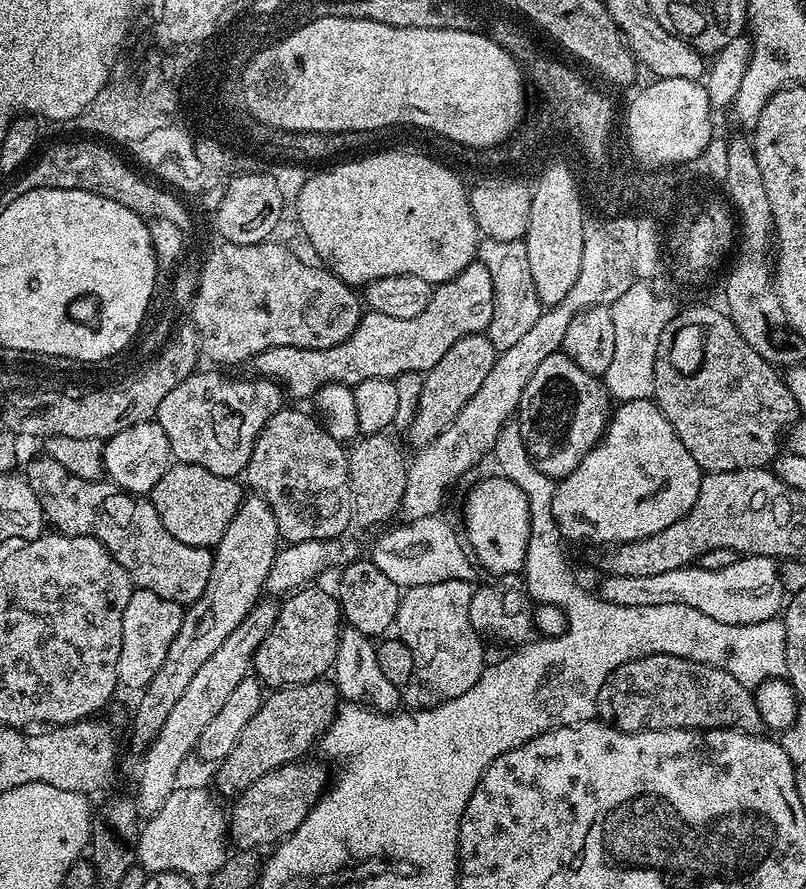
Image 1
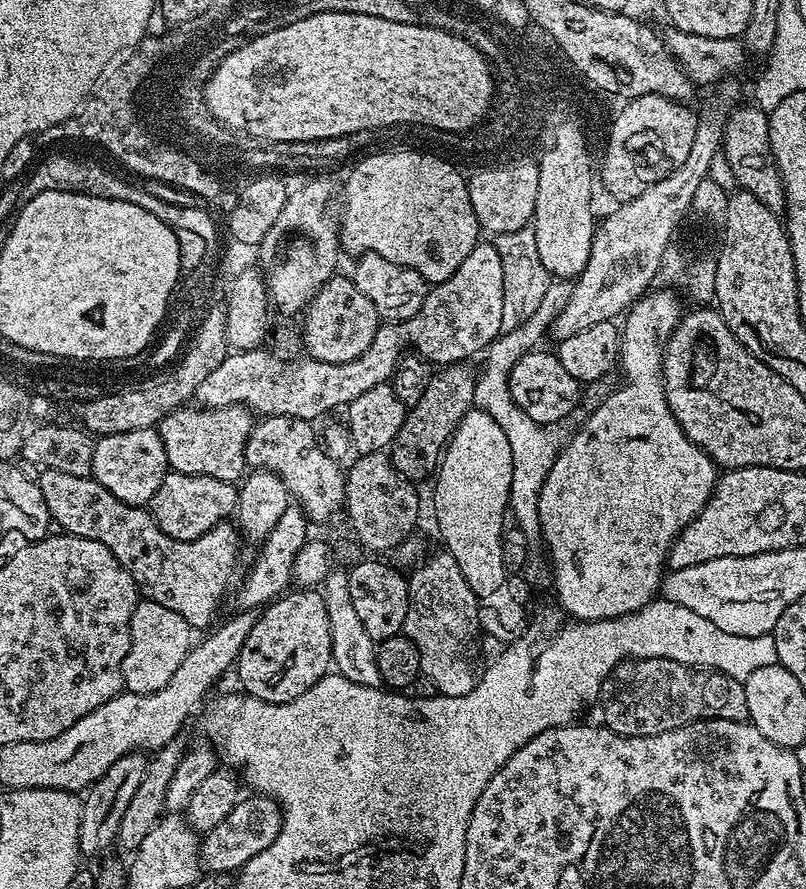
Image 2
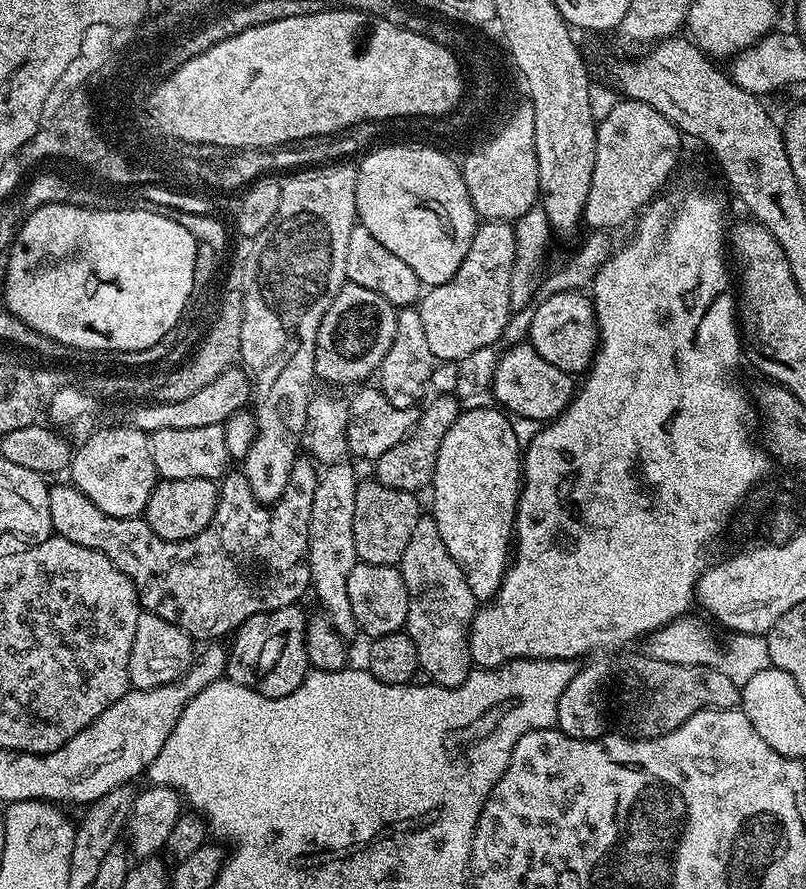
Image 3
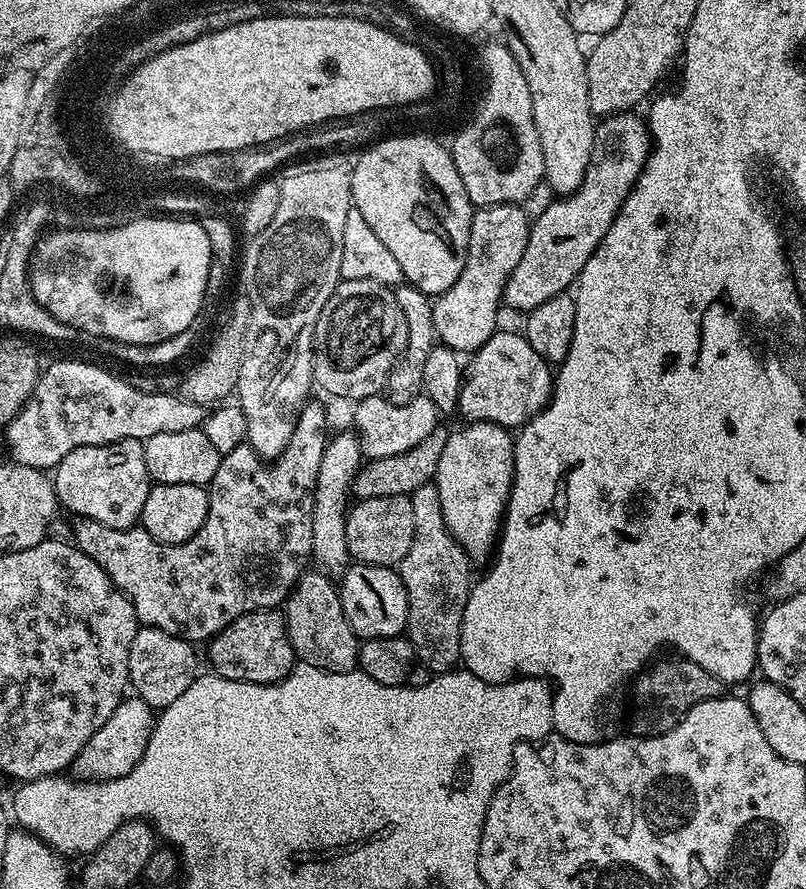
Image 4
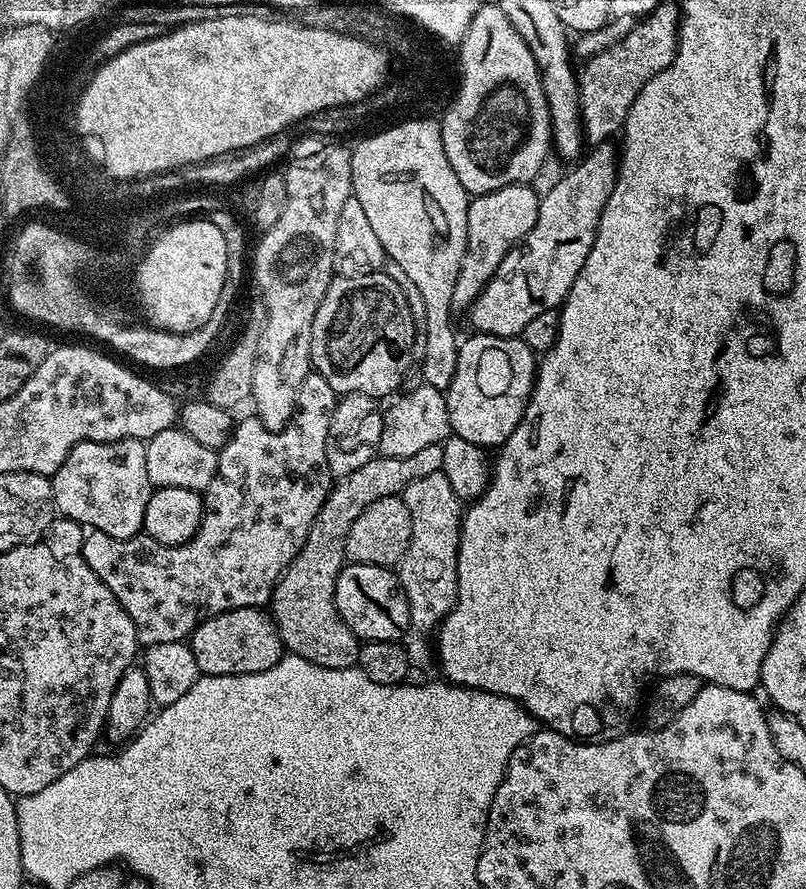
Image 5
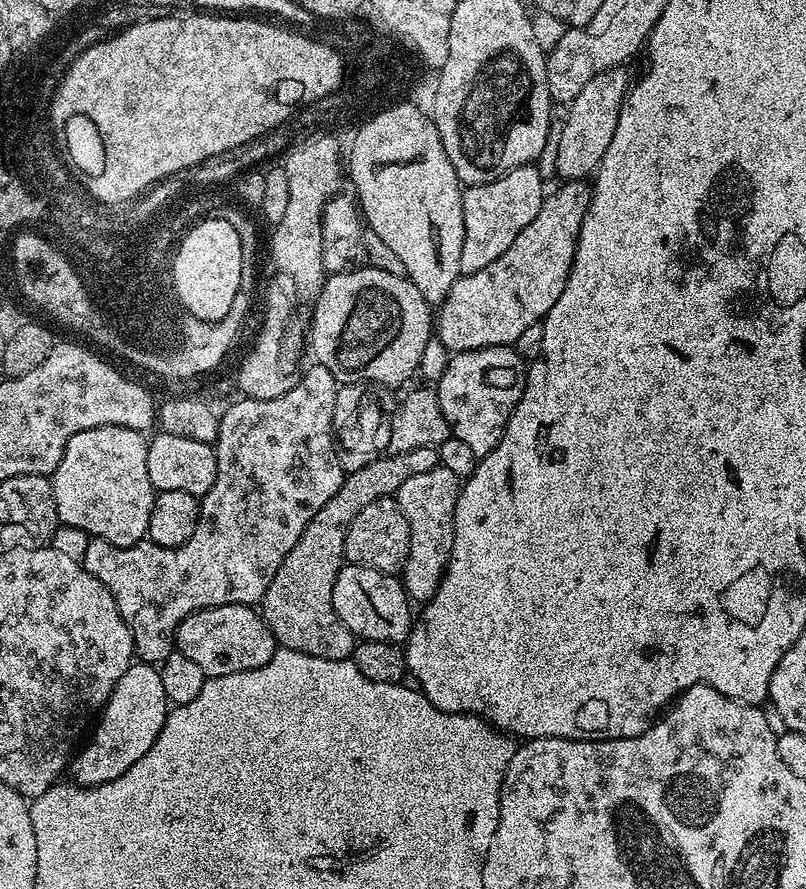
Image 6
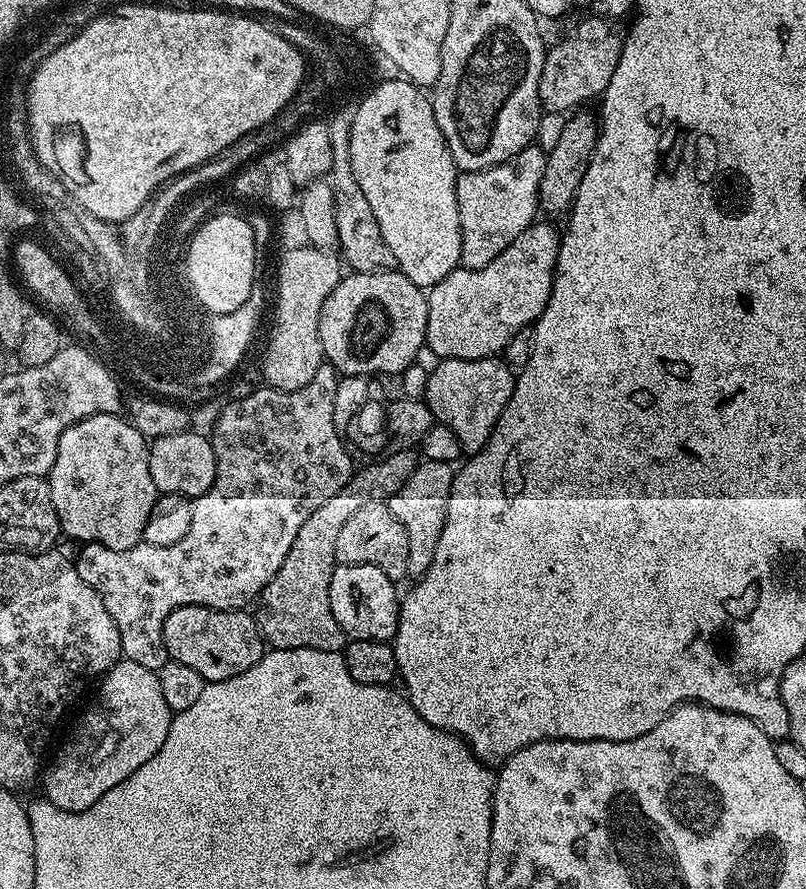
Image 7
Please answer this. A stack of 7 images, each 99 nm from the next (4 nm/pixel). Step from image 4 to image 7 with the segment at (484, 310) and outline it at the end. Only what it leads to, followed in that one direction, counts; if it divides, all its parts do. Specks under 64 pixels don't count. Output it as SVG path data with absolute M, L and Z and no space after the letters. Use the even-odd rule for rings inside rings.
M529 146L498 166L457 175L460 264L463 267L481 268L494 262L522 230L533 224L538 216L542 170L546 170L546 153L538 146Z

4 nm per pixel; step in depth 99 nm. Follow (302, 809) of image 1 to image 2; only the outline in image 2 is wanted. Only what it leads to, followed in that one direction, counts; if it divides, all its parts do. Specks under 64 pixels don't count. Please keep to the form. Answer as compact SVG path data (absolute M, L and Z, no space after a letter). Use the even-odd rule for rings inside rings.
M248 795L236 803L234 810L230 810L230 814L226 814L226 818L222 818L222 822L214 826L214 830L203 833L200 841L200 863L205 873L239 873L244 864L254 858L254 854L262 854L262 850L266 850L266 846L270 846L270 842L274 842L274 838L280 833L284 821L280 805L269 796Z

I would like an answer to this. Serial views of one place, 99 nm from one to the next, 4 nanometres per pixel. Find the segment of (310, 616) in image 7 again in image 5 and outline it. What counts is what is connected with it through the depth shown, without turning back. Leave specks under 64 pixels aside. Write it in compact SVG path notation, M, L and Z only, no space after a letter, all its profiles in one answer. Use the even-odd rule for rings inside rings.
M443 444L426 446L426 450L418 450L418 454L410 454L406 458L397 456L373 456L366 466L358 466L350 474L339 477L328 491L326 502L322 502L322 510L318 510L318 518L314 518L314 526L310 526L310 534L306 534L306 542L302 542L302 550L298 550L296 557L290 562L290 566L280 575L280 580L272 592L270 601L270 615L276 629L280 632L280 640L285 649L291 655L298 658L306 658L306 662L314 662L314 666L326 666L327 668L355 668L360 659L361 641L346 626L346 622L338 614L336 609L336 583L338 574L344 568L346 557L344 547L346 538L350 534L350 526L370 502L378 502L378 498L390 498L400 496L415 482L417 478L426 478L426 474L434 474L441 471L443 466Z

